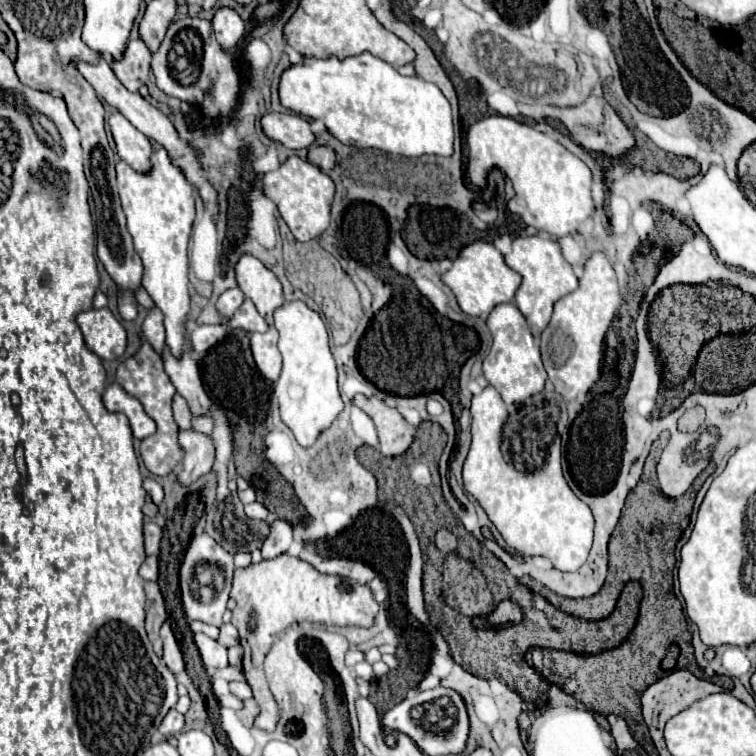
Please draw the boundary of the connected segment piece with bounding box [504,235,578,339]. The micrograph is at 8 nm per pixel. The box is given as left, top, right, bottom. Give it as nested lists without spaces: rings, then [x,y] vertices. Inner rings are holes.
[[[538,235],[514,237],[512,251],[508,255],[504,255],[504,259],[506,259],[508,267],[512,267],[514,271],[518,271],[522,275],[522,283],[520,283],[520,287],[516,291],[514,303],[518,305],[522,315],[526,317],[534,339],[538,339],[542,329],[550,321],[554,301],[564,297],[564,293],[570,293],[572,289],[576,289],[578,279],[572,273],[570,263],[562,257],[560,245],[556,241],[552,241],[552,239],[542,239]]]

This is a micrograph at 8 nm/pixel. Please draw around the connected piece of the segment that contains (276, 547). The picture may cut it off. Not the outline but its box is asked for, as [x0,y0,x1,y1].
[262,519,292,557]

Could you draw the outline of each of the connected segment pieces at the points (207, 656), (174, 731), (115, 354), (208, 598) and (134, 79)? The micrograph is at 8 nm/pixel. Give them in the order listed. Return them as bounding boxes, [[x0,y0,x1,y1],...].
[[194,633,228,671],[160,709,184,735],[76,307,126,361],[180,531,234,625],[110,39,150,91]]

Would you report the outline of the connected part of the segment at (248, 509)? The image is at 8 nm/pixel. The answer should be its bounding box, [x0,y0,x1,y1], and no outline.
[244,502,272,519]

